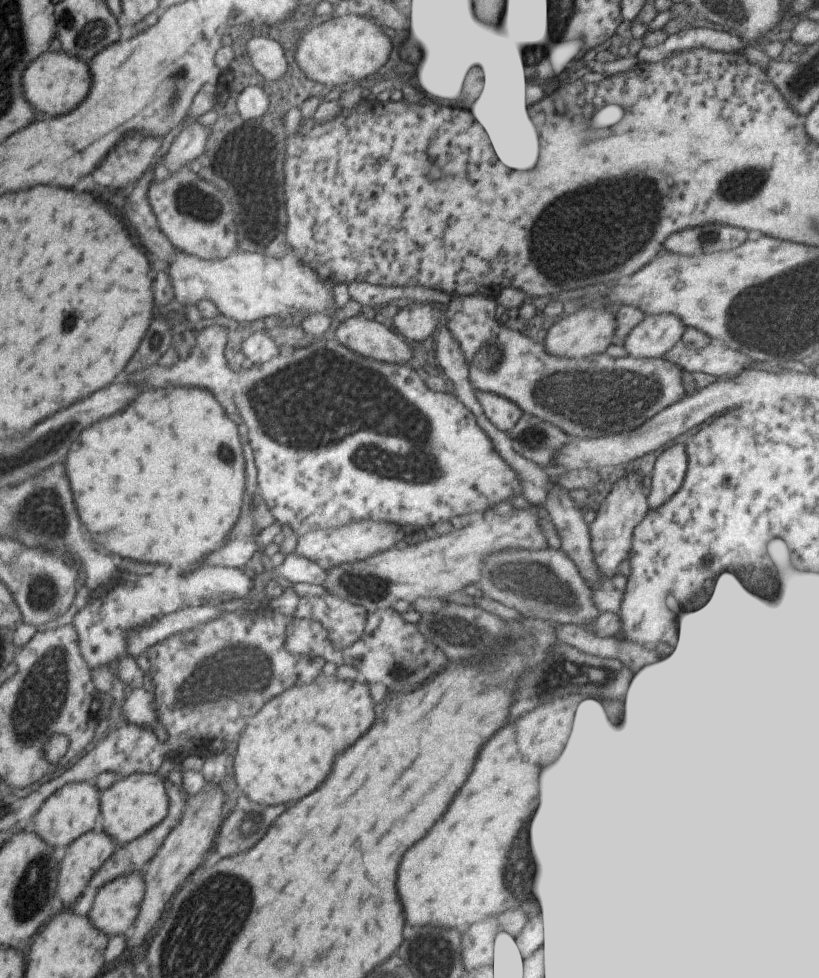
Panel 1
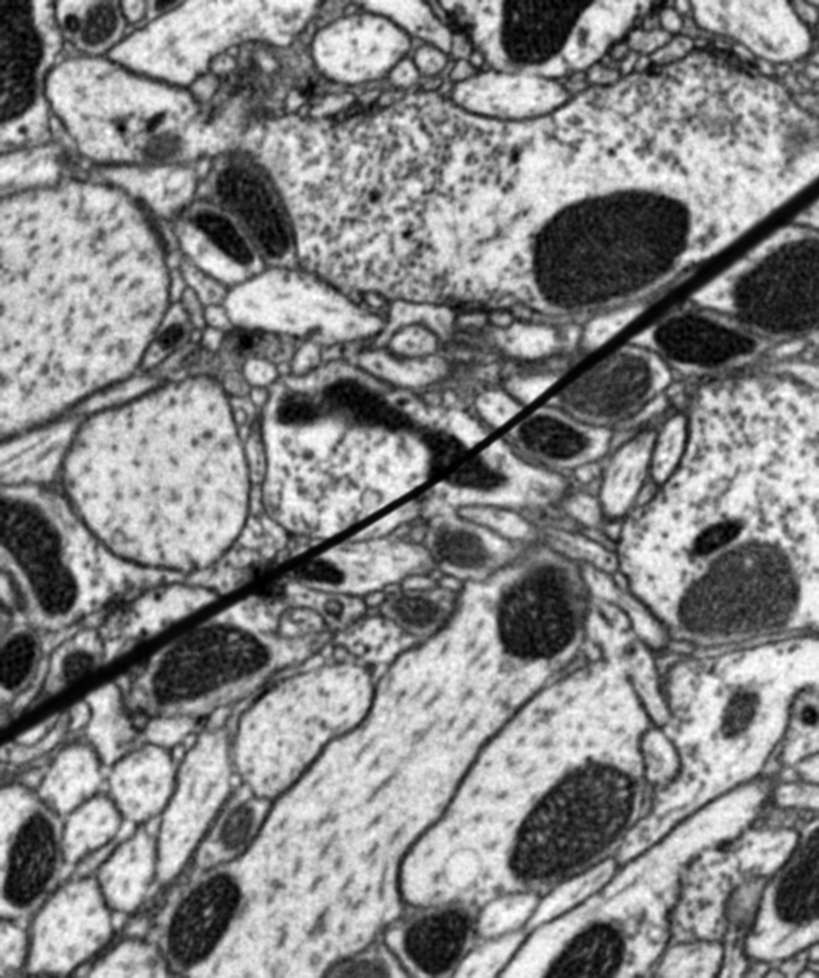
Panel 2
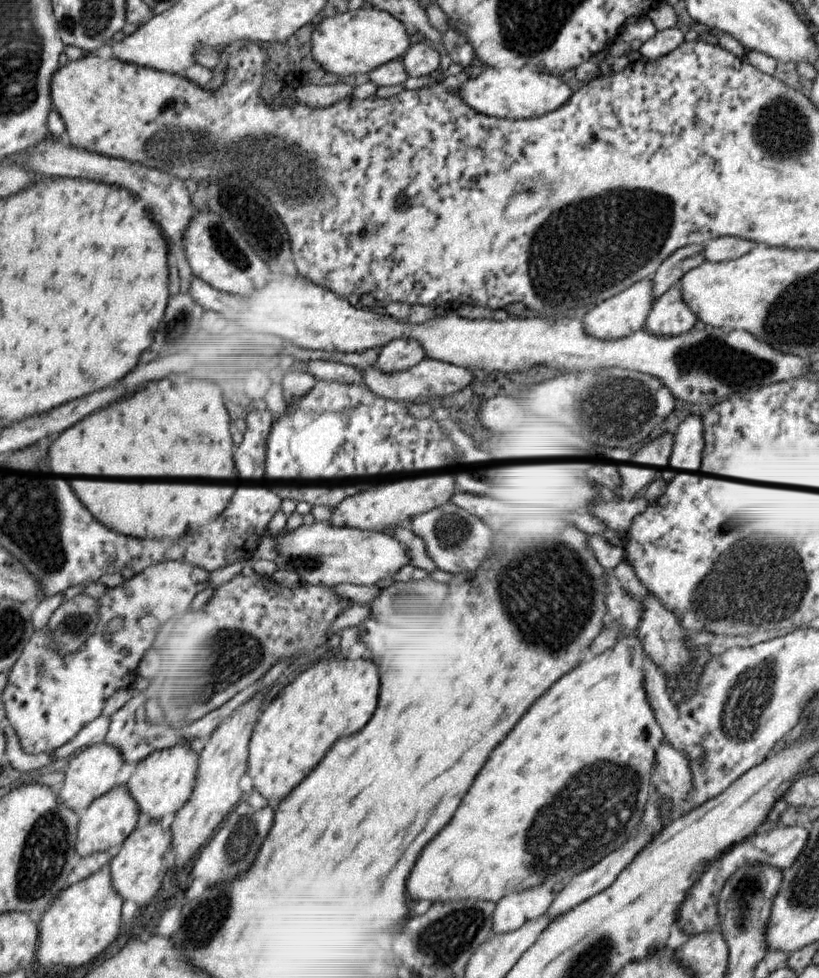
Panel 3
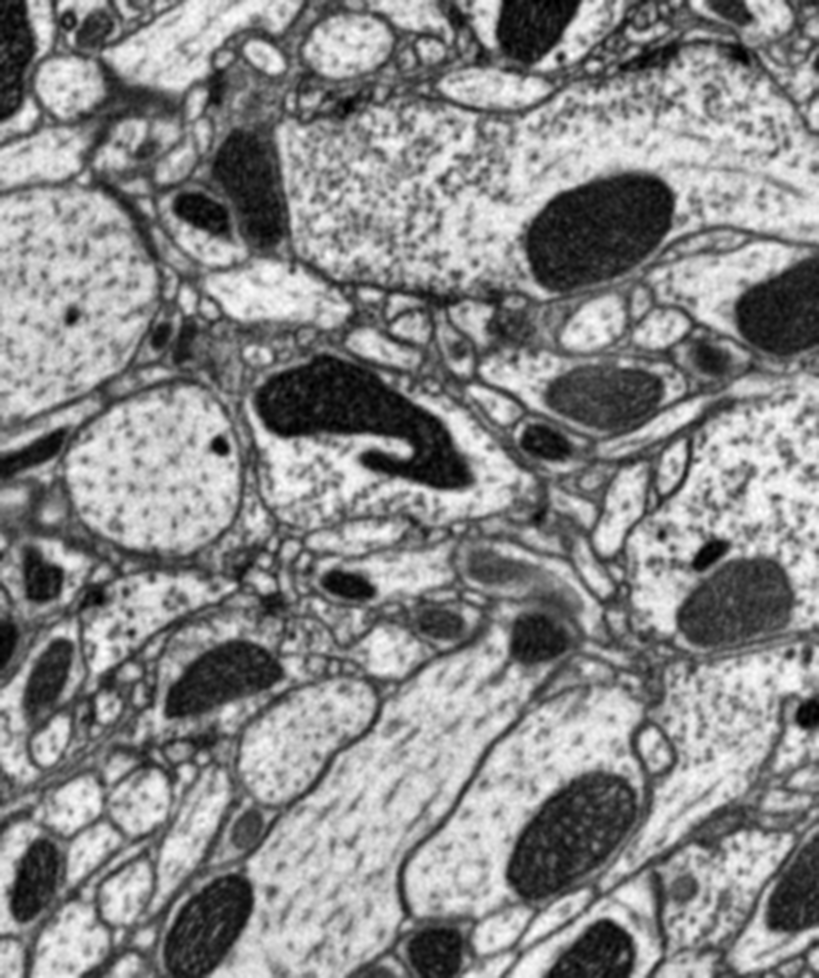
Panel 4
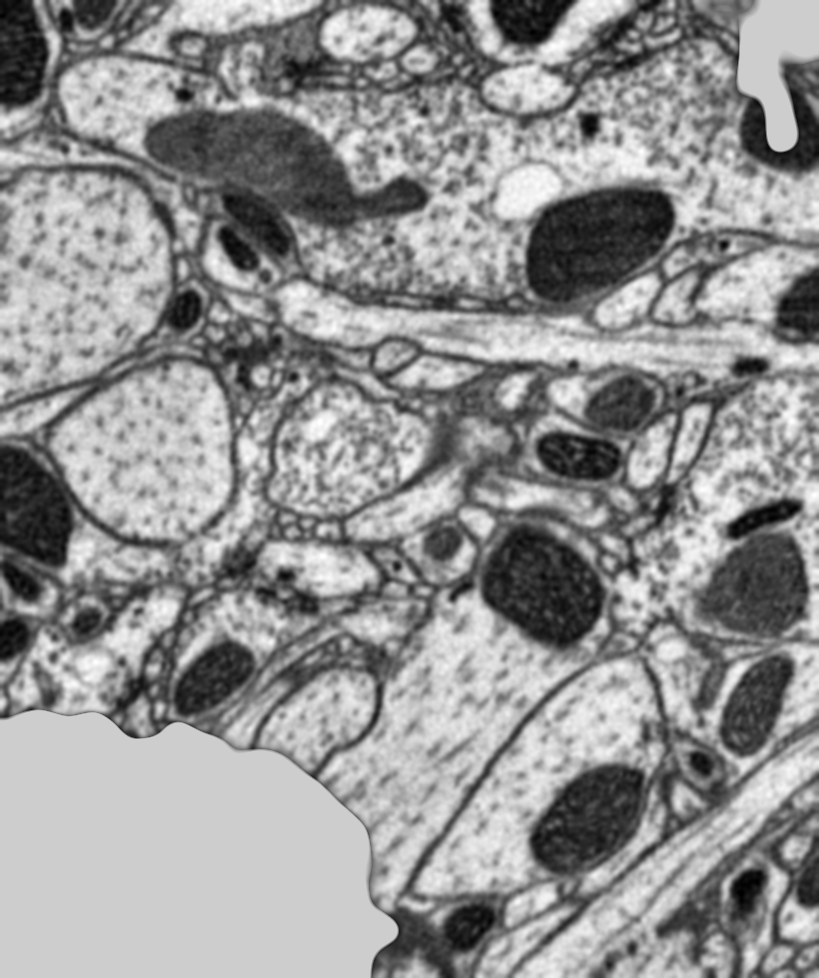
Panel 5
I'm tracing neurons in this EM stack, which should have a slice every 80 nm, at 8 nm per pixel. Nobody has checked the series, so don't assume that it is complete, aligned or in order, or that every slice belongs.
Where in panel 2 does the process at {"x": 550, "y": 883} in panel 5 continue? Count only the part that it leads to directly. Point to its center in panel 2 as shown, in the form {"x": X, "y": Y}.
{"x": 501, "y": 916}

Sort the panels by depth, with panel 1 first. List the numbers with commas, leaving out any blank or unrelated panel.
1, 4, 2, 3, 5

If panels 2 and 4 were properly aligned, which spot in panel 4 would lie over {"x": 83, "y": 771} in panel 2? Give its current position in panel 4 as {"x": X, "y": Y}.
{"x": 93, "y": 786}

